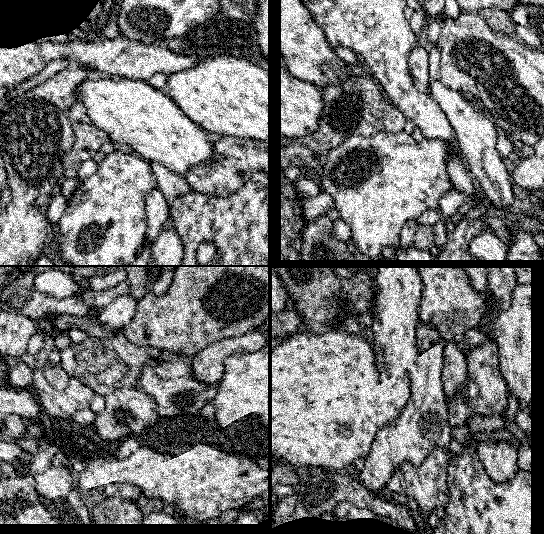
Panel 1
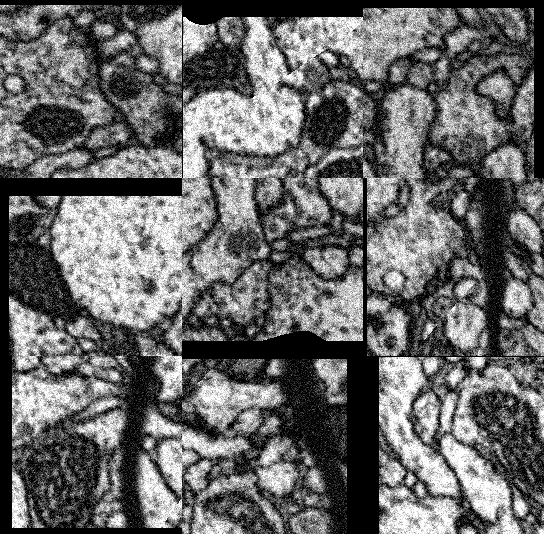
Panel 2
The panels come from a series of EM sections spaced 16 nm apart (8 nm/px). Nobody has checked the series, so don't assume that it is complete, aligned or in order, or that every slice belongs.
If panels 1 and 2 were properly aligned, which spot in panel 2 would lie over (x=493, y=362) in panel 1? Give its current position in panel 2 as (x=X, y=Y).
(x=312, y=183)

